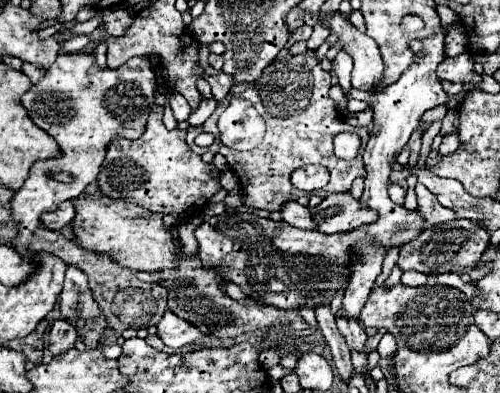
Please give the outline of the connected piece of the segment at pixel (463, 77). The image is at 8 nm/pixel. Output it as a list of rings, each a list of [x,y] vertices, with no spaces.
[[[463,53],[459,57],[447,57],[437,67],[437,77],[455,81],[455,83],[465,83],[465,85],[471,85],[473,89],[479,89],[479,83],[481,83],[481,75],[473,73],[473,61],[469,53]]]

